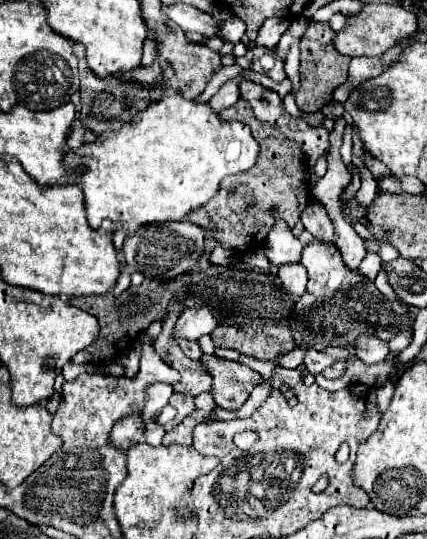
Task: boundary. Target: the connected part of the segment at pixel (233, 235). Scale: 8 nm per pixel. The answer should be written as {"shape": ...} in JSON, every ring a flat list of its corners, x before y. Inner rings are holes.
{"shape":[[240,99,236,105,222,111,222,117,230,119,230,121,234,119,234,121,246,123,252,129,252,135,260,145,260,155,258,155,258,161,252,167,252,171,232,179,232,183,236,183,236,185,248,185,254,193,254,201,240,213,232,211,228,201,210,201,210,203,206,203,200,209,194,209,190,213,190,221,198,223,198,225,204,225,204,229,206,229,206,249,204,249,202,259,198,261,198,265,192,271,206,269,210,265,208,257,210,257,210,251,214,249,216,241,220,241,228,249,238,249,238,251,246,251,250,247,256,247,260,241,264,241,264,237,268,235,268,231,274,225,274,219,278,215,282,219,286,219,286,223,290,227,294,227,300,219,300,213,304,211,304,207,308,203,306,161,304,161,304,153,300,153,300,145,296,145,296,141,284,137,282,133,276,133,276,129,272,129,270,125,260,125,260,121,256,121,256,117,252,113,252,107,244,99],[274,205,278,205,278,209,276,209,274,215,270,215,270,209],[210,221,214,221,216,227,218,227,216,235,210,233,210,227,208,227]]}

